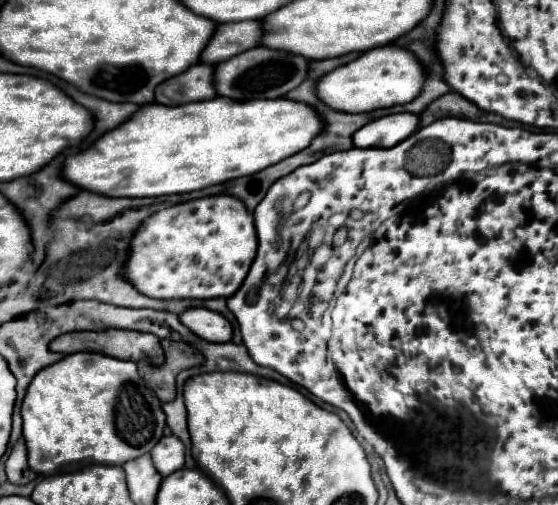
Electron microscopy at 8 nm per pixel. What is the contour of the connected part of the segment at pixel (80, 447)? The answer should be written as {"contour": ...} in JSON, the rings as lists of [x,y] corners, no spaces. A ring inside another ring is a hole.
{"contour":[[[73,353],[39,371],[27,389],[21,415],[29,463],[41,475],[53,475],[71,463],[123,465],[149,453],[165,429],[161,401],[147,387],[137,365],[101,353]]]}

